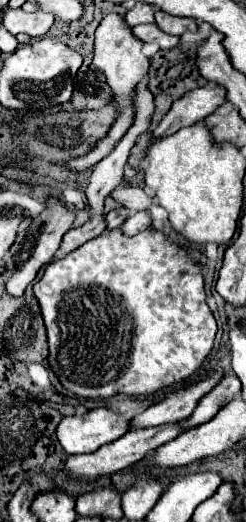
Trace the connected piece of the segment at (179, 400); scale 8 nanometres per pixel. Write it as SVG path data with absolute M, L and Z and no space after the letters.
M220 367L216 369L216 373L210 379L204 379L184 391L176 391L176 393L168 395L164 401L148 407L146 411L142 411L134 419L130 419L130 429L158 427L158 425L178 423L178 421L186 419L186 415L190 415L190 411L194 409L194 403L198 403L198 399L202 395L206 395L206 391L210 391L210 387L214 387L214 383L218 383L218 375L222 375Z

